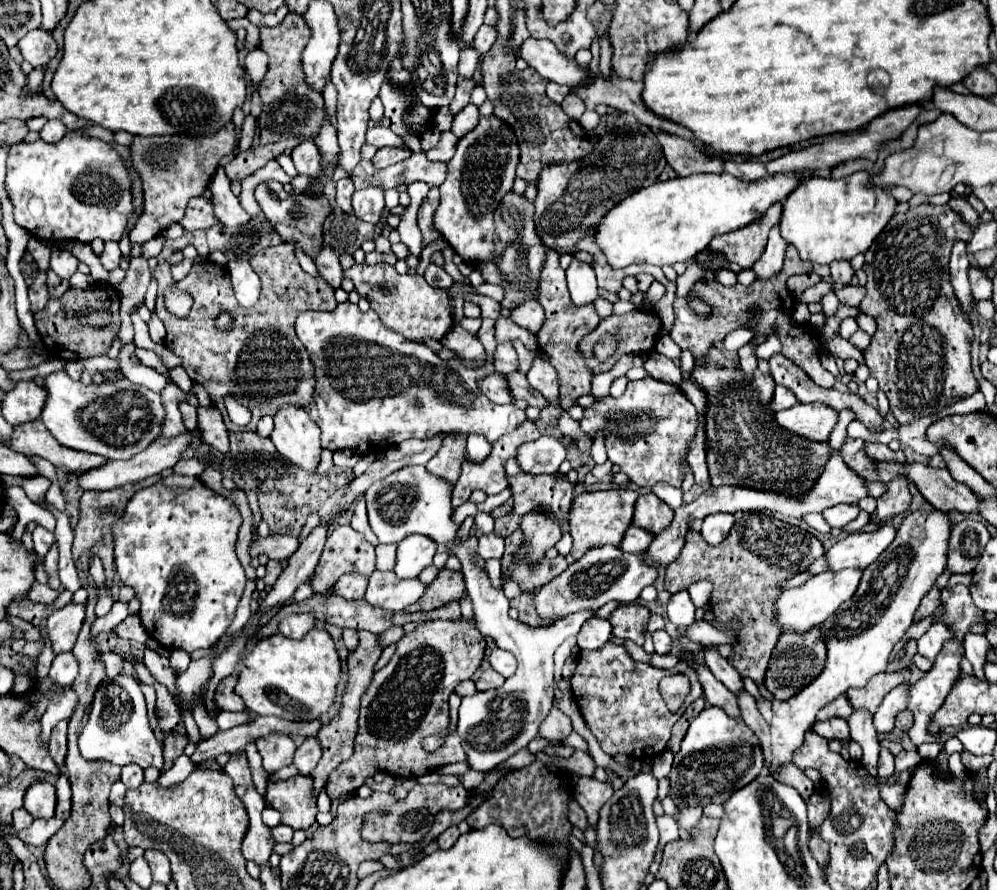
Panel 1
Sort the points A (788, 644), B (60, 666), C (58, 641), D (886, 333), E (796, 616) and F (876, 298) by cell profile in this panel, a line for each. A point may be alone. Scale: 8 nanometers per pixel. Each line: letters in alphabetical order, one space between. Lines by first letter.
A
B
C
D F
E

